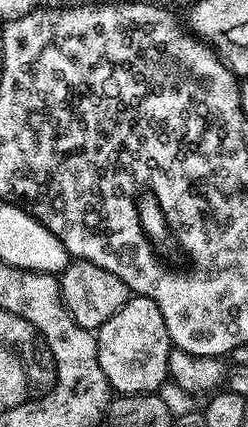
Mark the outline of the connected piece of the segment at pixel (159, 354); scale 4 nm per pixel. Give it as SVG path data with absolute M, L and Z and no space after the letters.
M132 294L126 305L99 327L95 344L101 373L105 373L112 392L145 395L158 392L159 386L168 382L167 366L173 346L157 301L147 295Z

